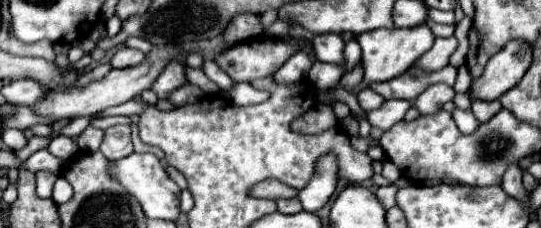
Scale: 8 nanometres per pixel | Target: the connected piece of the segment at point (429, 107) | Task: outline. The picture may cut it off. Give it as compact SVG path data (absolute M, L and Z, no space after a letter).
M433 84L431 88L427 88L423 94L417 96L415 106L421 114L433 114L439 112L441 106L445 102L449 102L455 96L455 90L447 84Z

